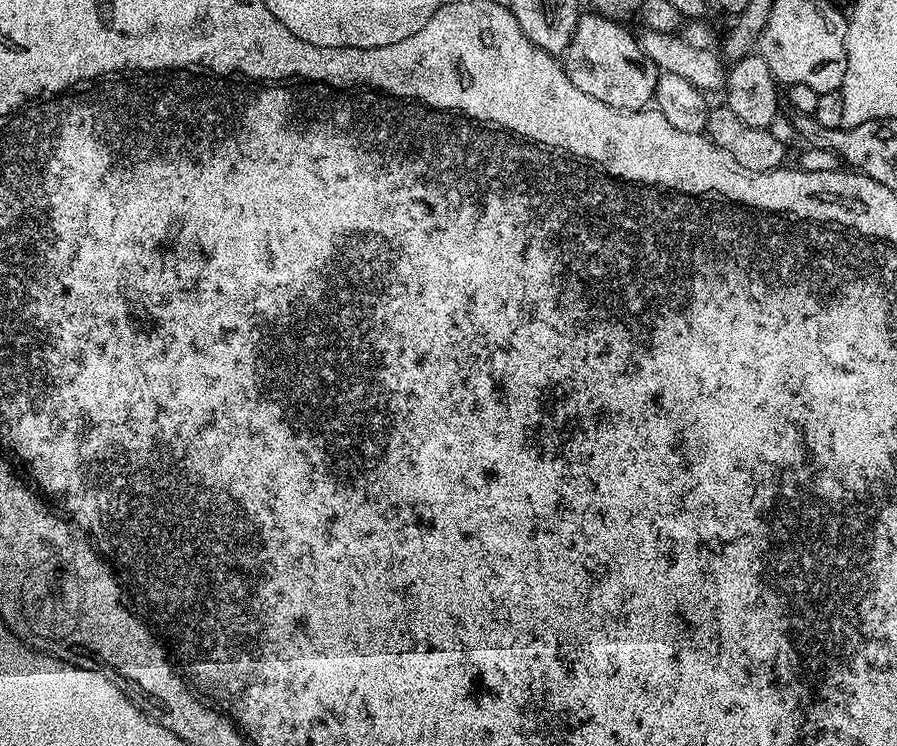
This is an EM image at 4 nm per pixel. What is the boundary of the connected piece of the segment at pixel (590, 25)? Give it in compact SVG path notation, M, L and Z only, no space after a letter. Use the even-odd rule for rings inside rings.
M595 10L578 18L572 41L562 63L570 82L598 102L621 112L638 112L653 103L658 69L642 50L639 39L623 28L619 19L602 16Z

